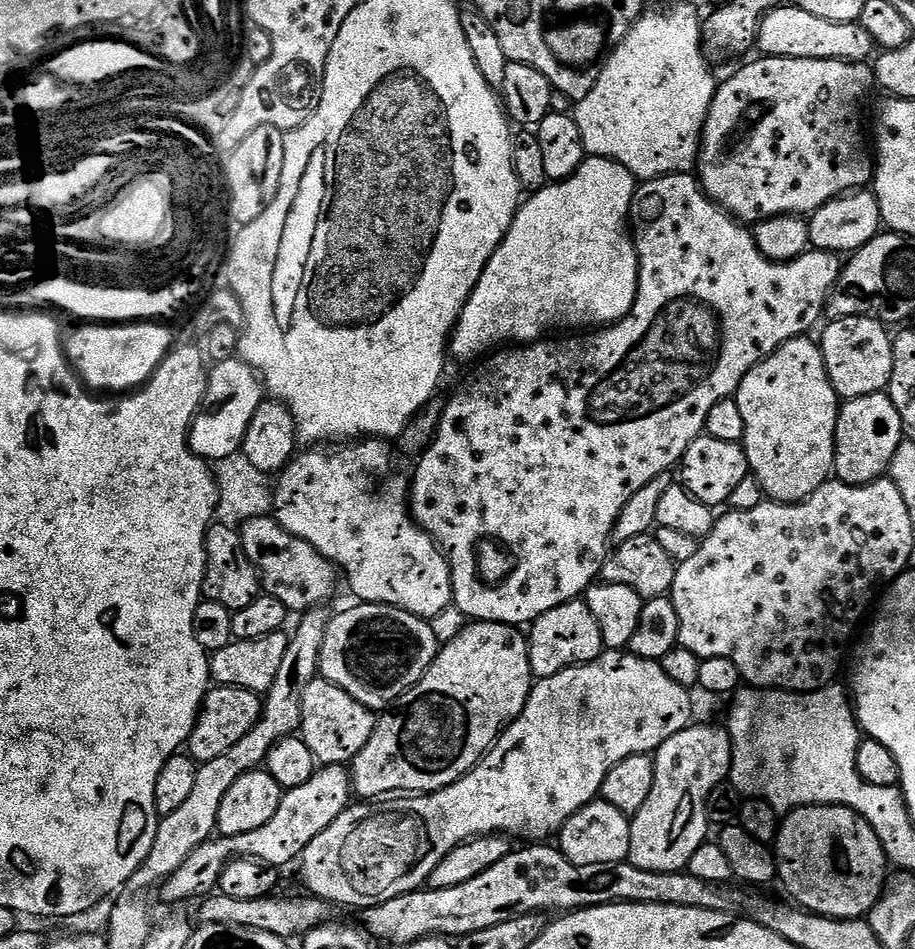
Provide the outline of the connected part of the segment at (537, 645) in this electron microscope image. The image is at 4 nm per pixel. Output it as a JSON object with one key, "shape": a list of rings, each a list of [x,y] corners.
{"shape":[[[580,598],[554,606],[554,610],[546,610],[546,614],[532,621],[527,638],[532,675],[536,678],[553,676],[567,668],[588,664],[605,651],[598,622],[594,622],[594,614],[590,614],[587,604]]]}

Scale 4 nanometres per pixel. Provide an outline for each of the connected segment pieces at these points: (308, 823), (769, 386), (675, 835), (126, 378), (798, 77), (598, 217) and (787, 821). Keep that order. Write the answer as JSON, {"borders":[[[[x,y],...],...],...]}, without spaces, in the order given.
{"borders":[[[[345,765],[317,767],[310,782],[302,782],[302,786],[289,788],[281,795],[278,810],[274,810],[274,818],[270,818],[270,822],[258,826],[258,830],[250,830],[250,834],[217,835],[207,840],[182,862],[182,866],[178,866],[178,870],[174,870],[174,874],[170,874],[168,880],[159,885],[158,893],[168,904],[176,904],[199,892],[211,893],[219,885],[224,867],[237,856],[253,856],[275,868],[287,869],[287,864],[295,865],[306,846],[310,846],[315,836],[322,834],[322,830],[326,830],[326,826],[330,826],[338,814],[350,807],[353,800],[352,774]]],[[[808,336],[788,340],[774,354],[754,366],[742,378],[734,399],[742,410],[746,430],[742,447],[748,459],[748,471],[762,486],[765,497],[778,504],[796,504],[810,498],[833,475],[836,466],[836,423],[841,399],[836,395],[820,353],[819,343]]],[[[693,722],[687,728],[666,738],[660,748],[654,752],[654,786],[650,786],[650,798],[646,798],[642,810],[630,820],[630,854],[627,861],[642,870],[651,872],[683,872],[688,867],[694,850],[709,839],[706,798],[714,786],[725,783],[732,771],[732,740],[728,737],[727,727],[716,724]]],[[[121,322],[114,326],[86,324],[76,326],[63,341],[64,354],[72,371],[80,377],[85,388],[96,394],[124,394],[139,389],[174,347],[171,327],[160,322]]],[[[764,56],[745,68],[740,68],[728,81],[721,83],[714,94],[714,102],[710,106],[710,114],[704,123],[704,133],[700,135],[700,154],[694,165],[695,175],[701,188],[715,204],[725,208],[731,216],[745,225],[754,226],[759,220],[771,216],[802,216],[818,211],[826,202],[857,190],[864,190],[874,180],[874,156],[870,144],[864,141],[864,103],[868,95],[874,92],[876,73],[867,63],[855,60],[815,60],[814,58],[778,58]]],[[[588,156],[573,176],[549,182],[539,192],[531,193],[517,208],[504,241],[489,258],[482,278],[478,278],[466,306],[456,319],[450,337],[451,355],[476,362],[497,346],[531,344],[555,333],[552,332],[555,328],[588,330],[593,326],[614,324],[627,316],[634,306],[640,277],[640,258],[630,231],[632,199],[637,187],[636,177],[626,170],[626,166],[601,156]]],[[[815,804],[798,808],[783,817],[780,833],[774,841],[778,861],[778,880],[804,911],[835,920],[858,920],[880,901],[886,873],[890,865],[884,847],[874,830],[854,810],[840,804]]]]}

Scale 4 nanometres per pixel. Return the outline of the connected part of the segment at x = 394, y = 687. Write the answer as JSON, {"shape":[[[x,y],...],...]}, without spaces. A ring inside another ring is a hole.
{"shape":[[[363,602],[355,606],[329,619],[320,651],[319,675],[366,707],[384,710],[420,681],[436,657],[438,641],[429,621],[406,610]]]}

